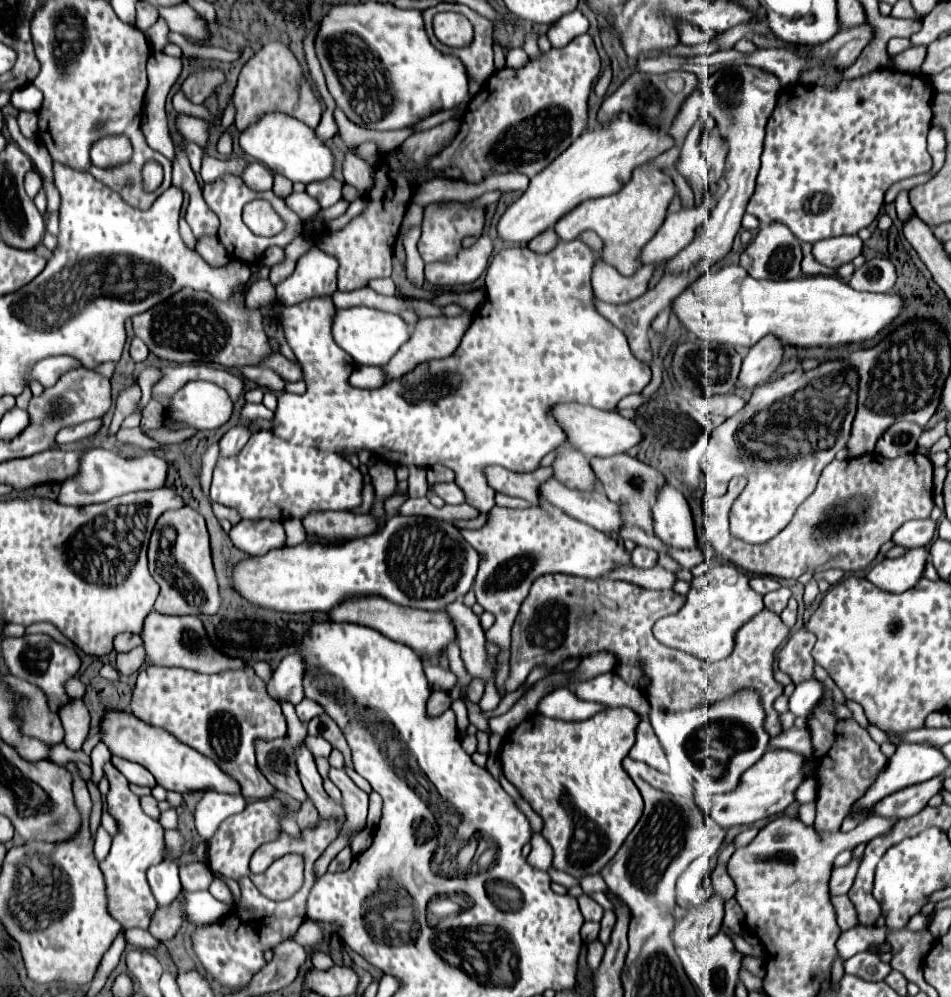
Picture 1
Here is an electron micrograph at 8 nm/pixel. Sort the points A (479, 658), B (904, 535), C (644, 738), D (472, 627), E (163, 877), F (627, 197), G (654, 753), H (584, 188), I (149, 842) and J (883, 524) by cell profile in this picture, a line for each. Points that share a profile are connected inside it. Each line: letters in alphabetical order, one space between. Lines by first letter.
A D
B
C G
E
F
H
I
J

